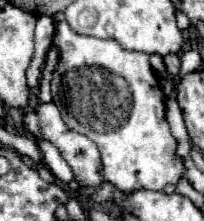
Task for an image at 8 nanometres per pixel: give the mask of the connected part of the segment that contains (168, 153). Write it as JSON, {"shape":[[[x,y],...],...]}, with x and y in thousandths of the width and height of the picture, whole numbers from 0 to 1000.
{"shape":[[[324,90],[284,100],[265,154],[265,208],[284,217],[284,290],[255,335],[255,443],[294,489],[304,534],[333,579],[402,597],[451,643],[471,643],[500,697],[500,787],[529,833],[559,833],[588,869],[657,860],[804,860],[814,833],[863,833],[902,796],[902,742],[863,697],[863,633],[833,606],[804,525],[804,425],[784,362],[755,335],[725,244],[608,226],[569,181],[402,163],[363,145]]]}

